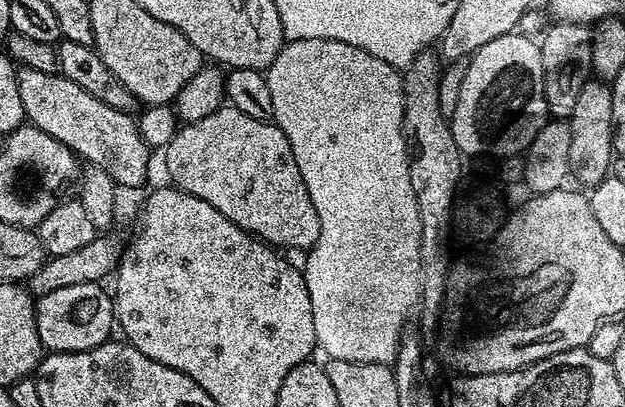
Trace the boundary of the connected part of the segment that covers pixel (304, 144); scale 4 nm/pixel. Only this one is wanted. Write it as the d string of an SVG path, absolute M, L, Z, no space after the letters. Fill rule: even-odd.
M305 38L304 40L293 40L284 43L283 49L277 54L277 58L273 58L273 62L265 69L265 75L269 82L269 94L273 97L273 122L282 130L285 134L285 138L289 138L289 146L291 147L293 158L297 162L297 170L301 170L301 178L305 182L305 190L309 190L309 198L313 202L313 210L317 210L317 218L319 219L319 237L317 238L315 247L306 253L307 261L301 264L306 289L309 291L310 306L313 308L313 326L316 345L321 352L323 350L326 353L325 356L328 359L392 365L396 358L396 352L399 349L400 338L407 326L405 322L409 314L411 313L412 315L418 305L421 278L421 218L417 215L417 198L413 198L413 182L409 182L407 135L403 132L403 77L400 69L389 66L389 62L381 62L381 58L373 58L373 54L369 54L357 46L349 46L345 42L326 40L325 38Z

